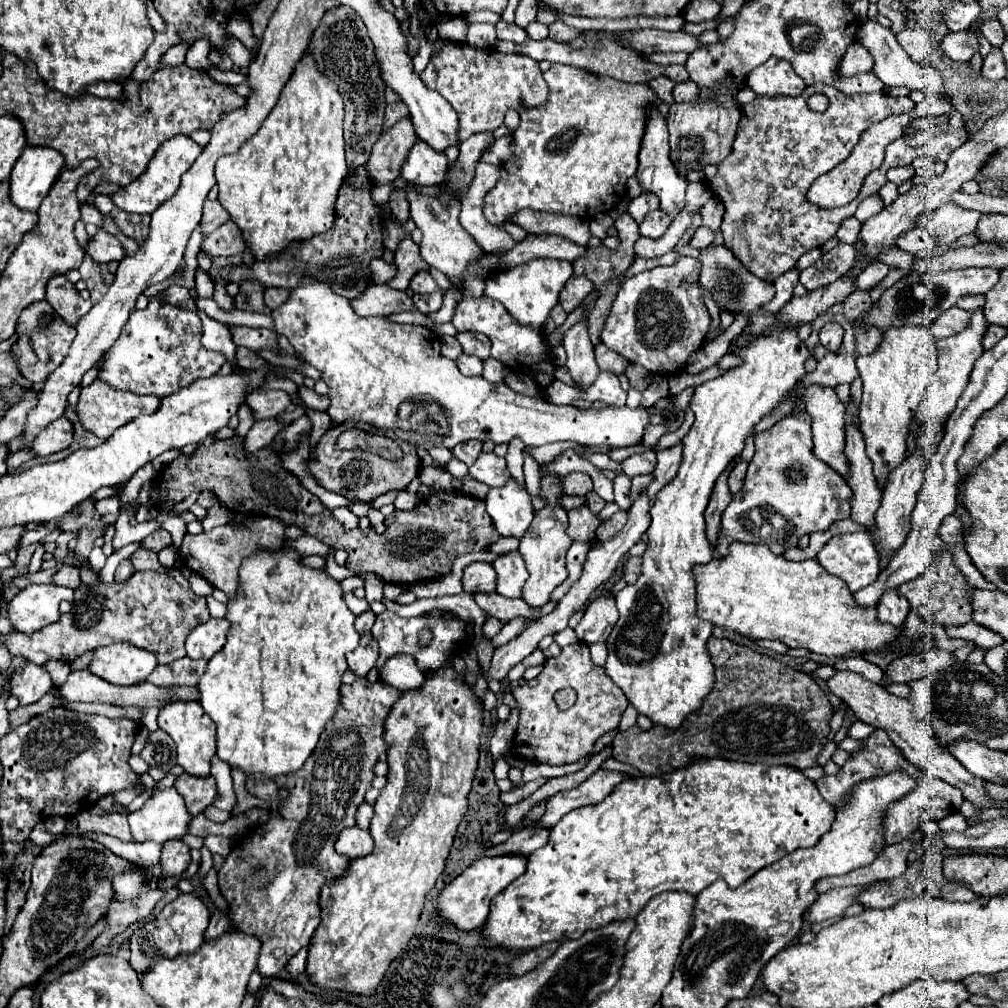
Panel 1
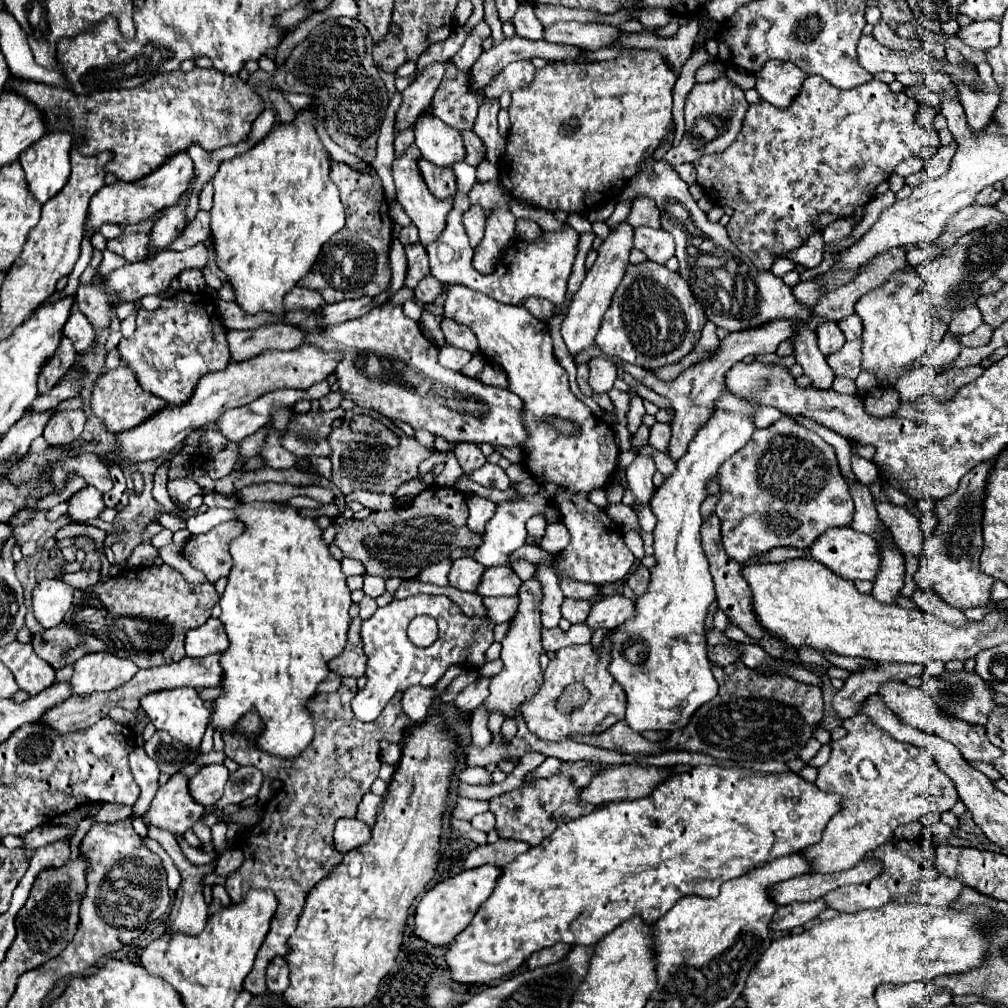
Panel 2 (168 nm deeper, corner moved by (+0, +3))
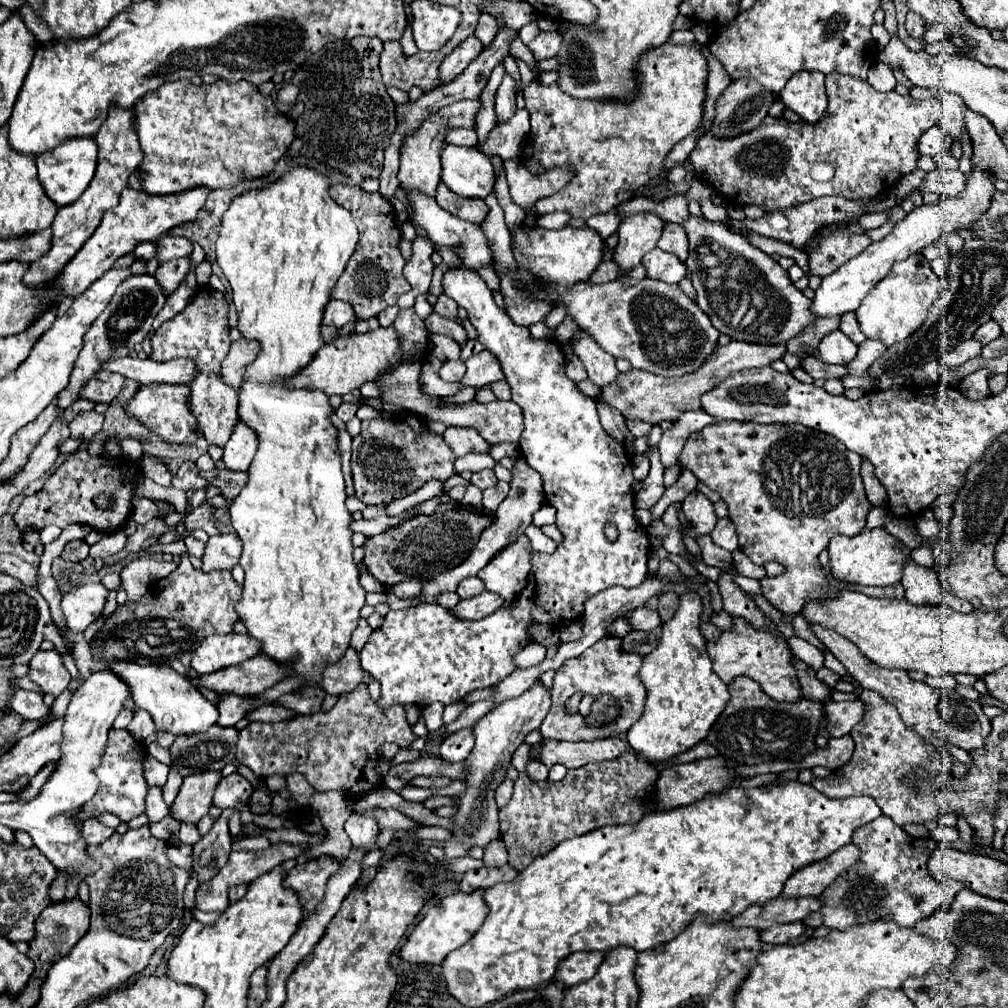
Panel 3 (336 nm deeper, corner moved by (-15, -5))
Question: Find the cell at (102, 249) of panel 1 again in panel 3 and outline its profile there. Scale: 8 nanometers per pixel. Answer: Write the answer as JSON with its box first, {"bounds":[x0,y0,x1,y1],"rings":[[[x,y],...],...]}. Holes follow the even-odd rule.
{"bounds":[157,236,193,262],"rings":[[[163,236],[157,242],[157,252],[159,252],[159,262],[167,260],[177,260],[183,256],[189,256],[193,252],[193,244],[187,238],[173,238],[173,236]]]}

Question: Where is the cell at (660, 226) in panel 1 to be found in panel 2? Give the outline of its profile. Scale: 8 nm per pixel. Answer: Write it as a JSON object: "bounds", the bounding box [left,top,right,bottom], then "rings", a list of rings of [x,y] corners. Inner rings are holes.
{"bounds":[634,226,674,264],"rings":[[[640,226],[634,230],[634,246],[638,250],[642,250],[648,260],[658,262],[658,264],[666,264],[666,260],[670,260],[674,256],[674,240],[672,234],[664,232],[664,230],[656,230],[656,228],[648,228],[648,226]]]}

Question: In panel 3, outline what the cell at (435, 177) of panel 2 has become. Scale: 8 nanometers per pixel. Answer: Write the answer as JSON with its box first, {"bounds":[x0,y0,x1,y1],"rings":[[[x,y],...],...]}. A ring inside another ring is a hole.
{"bounds":[435,182,489,224],"rings":[[[443,182],[437,188],[435,200],[449,214],[453,214],[453,216],[457,216],[461,220],[469,220],[473,224],[481,224],[485,220],[487,212],[489,212],[489,208],[487,208],[487,204],[483,200],[465,200],[461,196],[457,196],[455,192],[451,192]]]}

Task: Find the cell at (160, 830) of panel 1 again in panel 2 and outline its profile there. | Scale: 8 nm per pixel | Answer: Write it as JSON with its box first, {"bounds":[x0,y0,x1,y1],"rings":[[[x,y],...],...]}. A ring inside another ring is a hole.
{"bounds":[144,774,204,836],"rings":[[[174,774],[164,786],[158,788],[144,818],[150,826],[182,836],[186,830],[192,830],[202,812],[204,806],[194,802],[188,792],[188,778]]]}

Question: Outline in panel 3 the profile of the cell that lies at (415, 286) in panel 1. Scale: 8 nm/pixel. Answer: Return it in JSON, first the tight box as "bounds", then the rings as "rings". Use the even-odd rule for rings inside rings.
{"bounds":[435,294,457,320],"rings":[[[445,294],[439,296],[439,300],[437,300],[437,304],[435,304],[435,312],[437,312],[439,316],[443,316],[443,318],[457,320],[457,304],[455,304],[449,296],[445,296]]]}

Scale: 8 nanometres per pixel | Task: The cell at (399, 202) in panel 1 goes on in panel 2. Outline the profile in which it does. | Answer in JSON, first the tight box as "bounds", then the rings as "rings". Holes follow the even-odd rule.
{"bounds":[404,242,430,288],"rings":[[[416,242],[416,244],[406,244],[406,246],[404,246],[404,252],[406,252],[406,260],[408,260],[408,270],[406,270],[404,286],[406,286],[406,288],[414,288],[424,276],[430,274],[428,256],[426,256],[426,250],[422,248],[420,242]]]}

